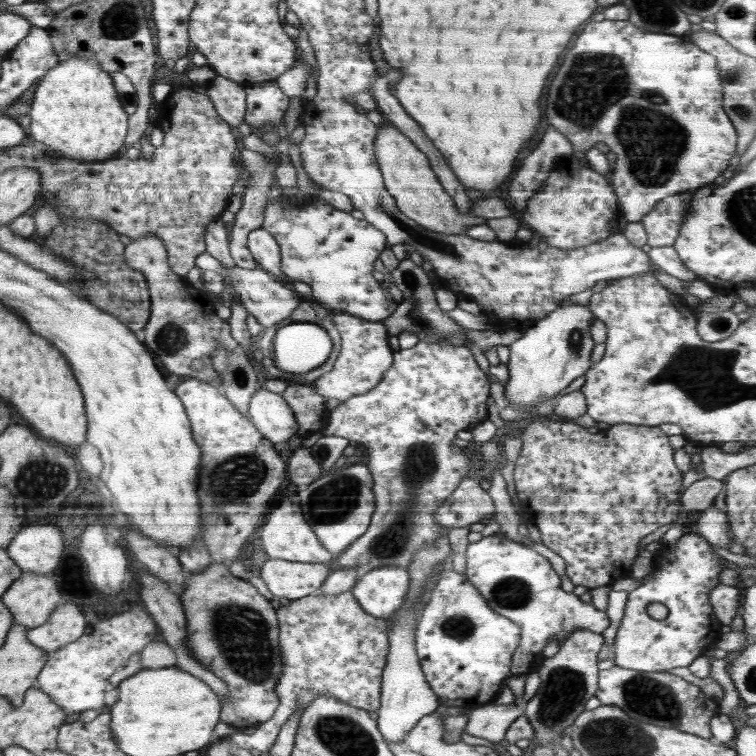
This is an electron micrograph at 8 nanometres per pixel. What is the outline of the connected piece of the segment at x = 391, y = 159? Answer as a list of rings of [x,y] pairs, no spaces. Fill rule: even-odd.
[[[388,121],[375,127],[373,152],[384,182],[384,187],[394,198],[402,214],[415,220],[420,226],[434,232],[446,234],[466,234],[466,229],[474,225],[486,224],[486,219],[472,215],[460,214],[454,206],[454,200],[446,194],[436,174],[430,168],[430,161],[396,126]]]

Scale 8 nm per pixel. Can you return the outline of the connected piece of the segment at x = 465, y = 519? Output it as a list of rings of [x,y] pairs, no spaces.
[[[464,477],[433,515],[442,527],[462,528],[491,517],[494,511],[494,501],[488,491],[476,480]]]

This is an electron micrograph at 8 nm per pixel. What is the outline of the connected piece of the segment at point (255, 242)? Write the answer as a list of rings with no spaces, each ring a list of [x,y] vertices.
[[[256,228],[247,236],[247,248],[258,267],[272,274],[278,281],[290,285],[290,278],[280,269],[281,251],[275,238],[264,228]]]

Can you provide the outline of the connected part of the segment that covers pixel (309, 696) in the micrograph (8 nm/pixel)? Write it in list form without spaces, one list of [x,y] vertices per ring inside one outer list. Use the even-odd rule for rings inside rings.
[[[351,592],[338,596],[308,595],[298,601],[291,601],[288,606],[276,610],[279,625],[280,650],[283,655],[283,672],[276,686],[276,694],[280,697],[280,706],[270,720],[258,725],[254,734],[245,736],[238,732],[230,736],[232,743],[240,748],[246,748],[255,753],[268,752],[279,736],[282,726],[292,713],[304,709],[312,704],[314,697],[320,693],[328,693],[340,701],[348,703],[368,712],[377,711],[380,706],[380,692],[382,692],[382,674],[387,664],[389,654],[388,626],[382,618],[370,617],[358,605]]]

